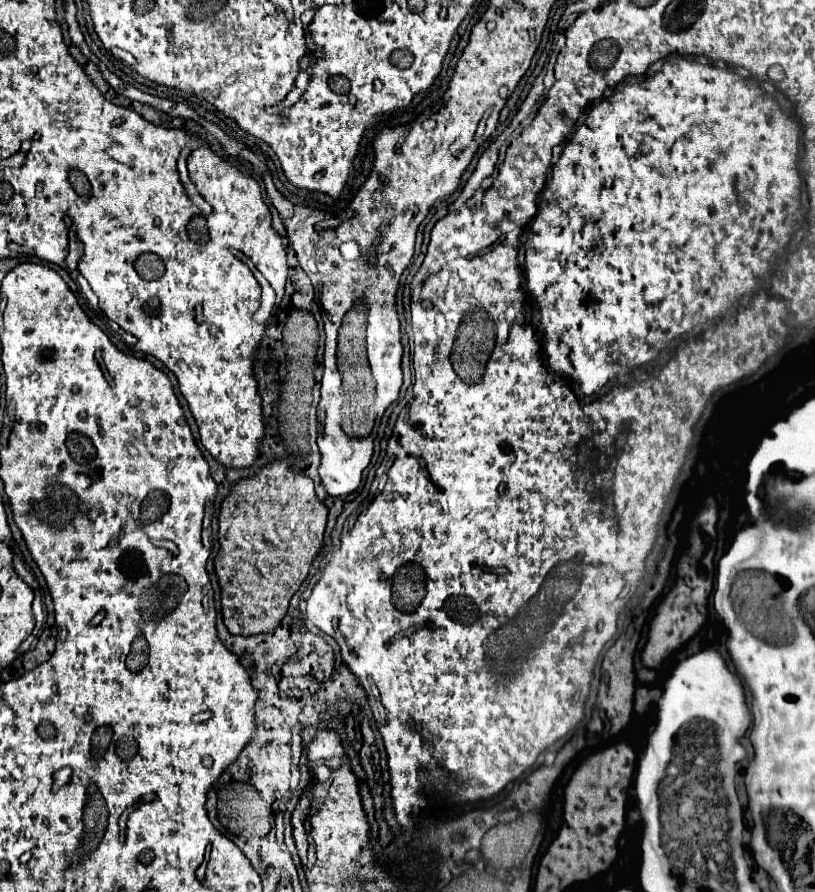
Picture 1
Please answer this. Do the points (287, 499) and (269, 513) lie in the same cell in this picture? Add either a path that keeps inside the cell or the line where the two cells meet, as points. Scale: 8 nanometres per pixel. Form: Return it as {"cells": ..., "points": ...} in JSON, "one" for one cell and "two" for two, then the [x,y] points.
{"cells":"one","points":[[275,502]]}

